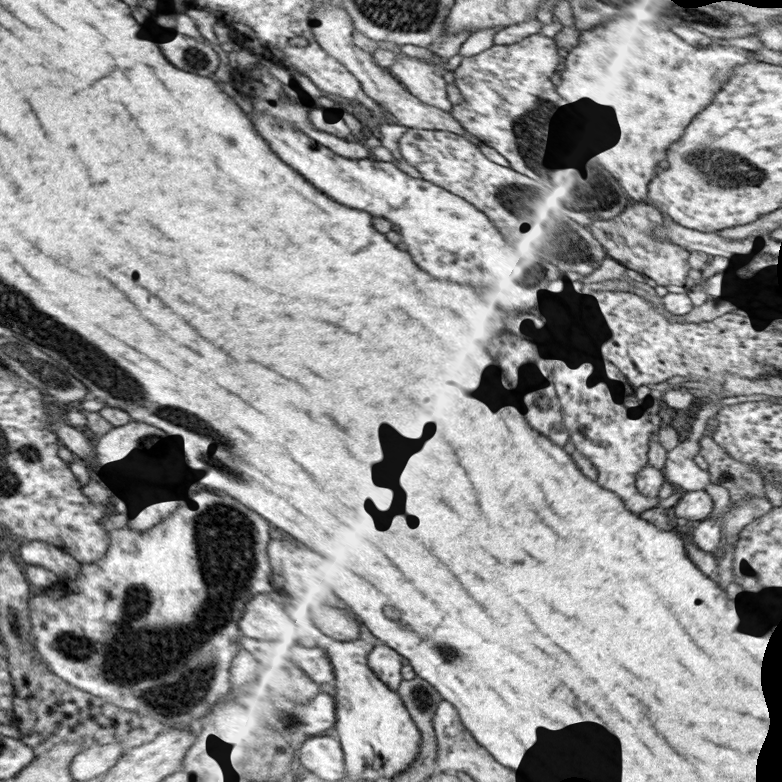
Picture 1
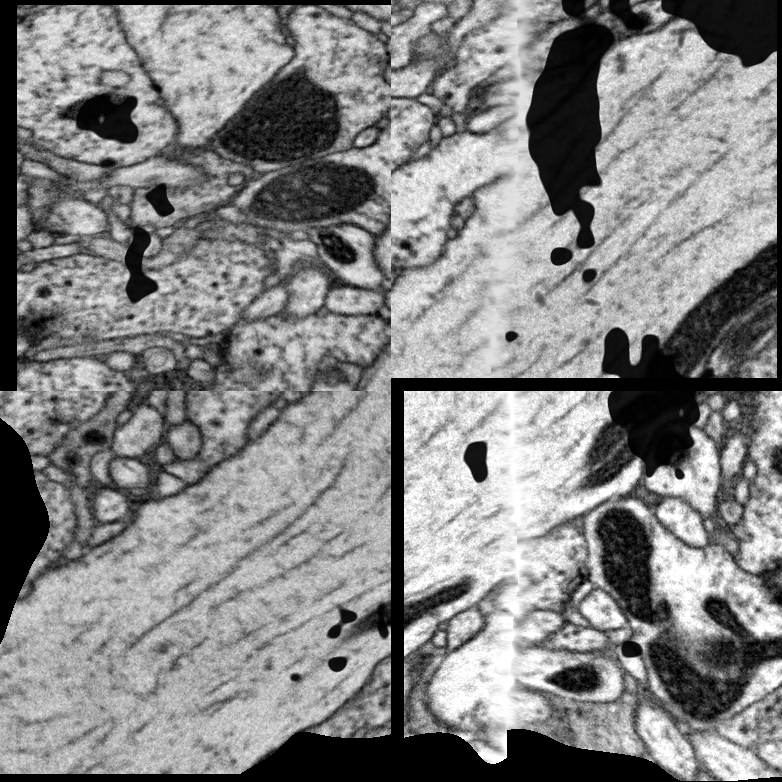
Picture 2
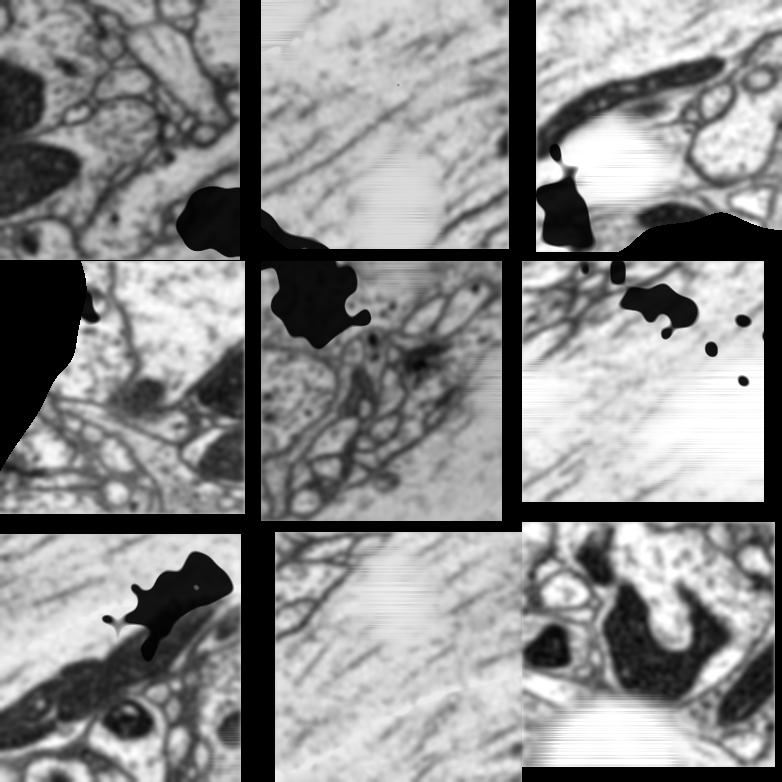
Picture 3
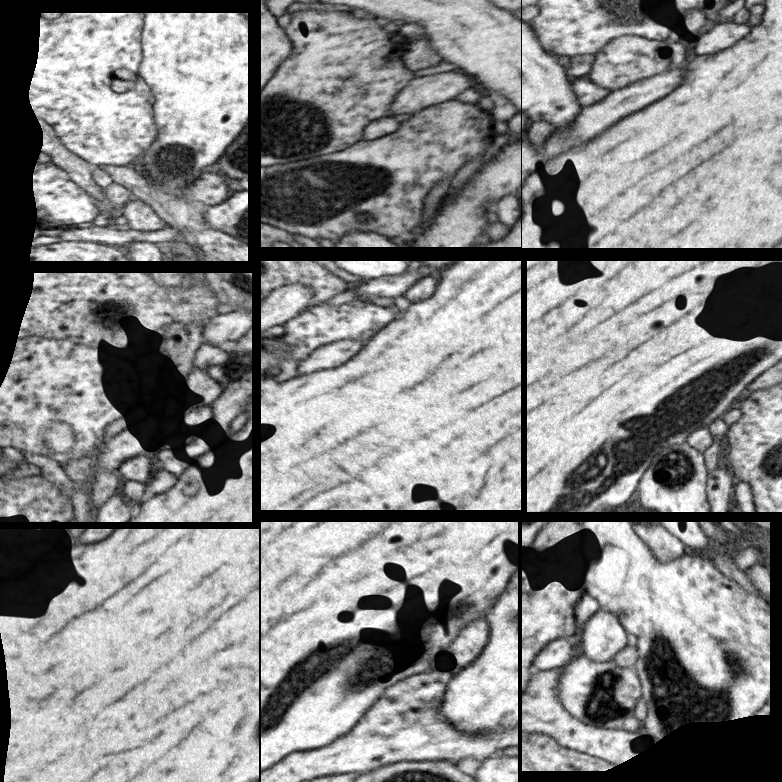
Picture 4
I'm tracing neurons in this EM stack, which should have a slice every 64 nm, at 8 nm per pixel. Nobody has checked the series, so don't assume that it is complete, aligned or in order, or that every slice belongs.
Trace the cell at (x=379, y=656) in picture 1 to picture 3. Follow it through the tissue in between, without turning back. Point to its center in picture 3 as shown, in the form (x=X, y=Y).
(x=712, y=104)

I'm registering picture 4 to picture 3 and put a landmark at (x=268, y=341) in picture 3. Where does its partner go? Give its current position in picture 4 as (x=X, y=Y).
(x=51, y=329)

